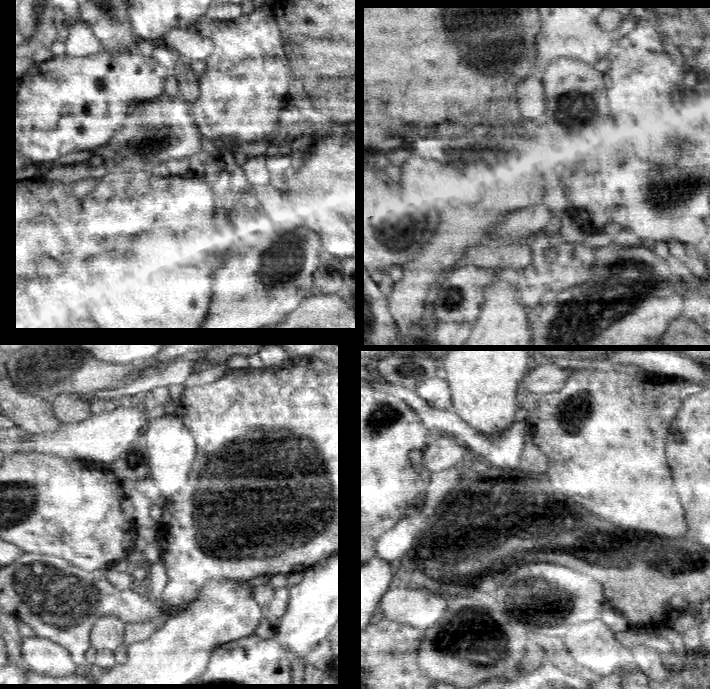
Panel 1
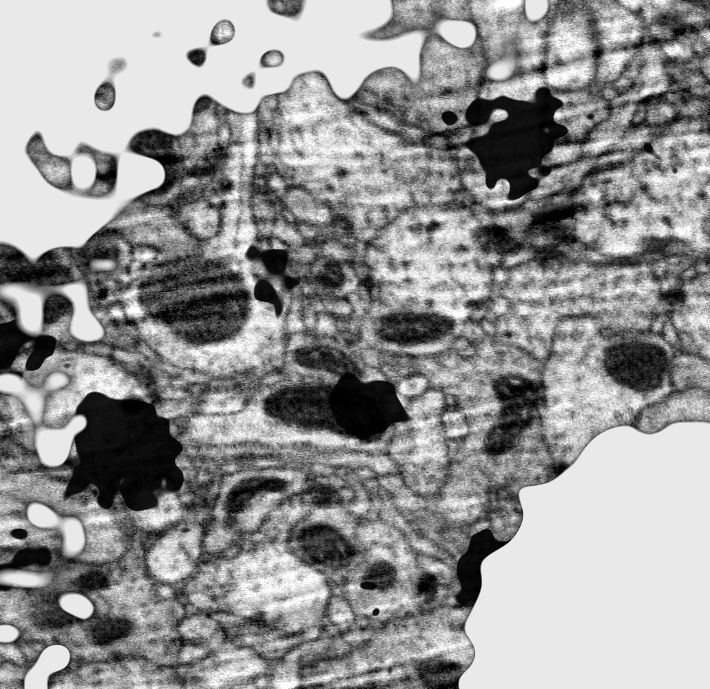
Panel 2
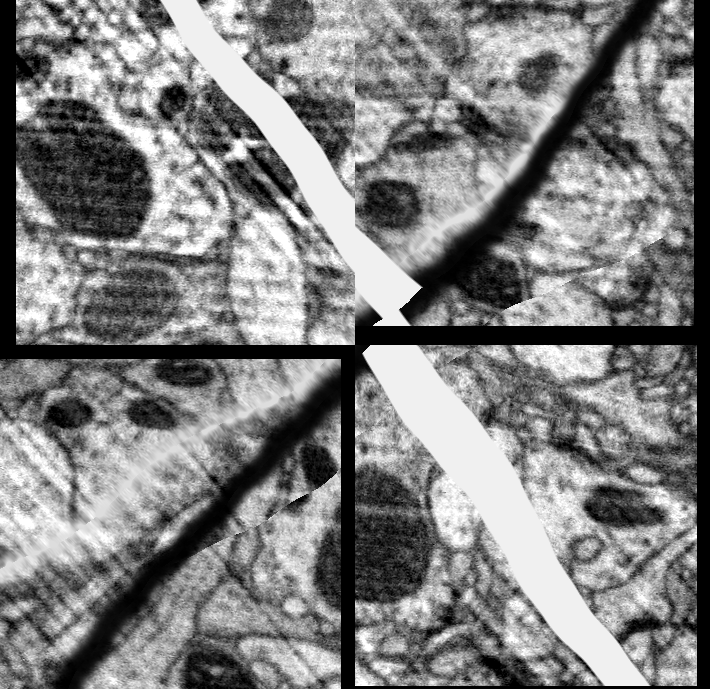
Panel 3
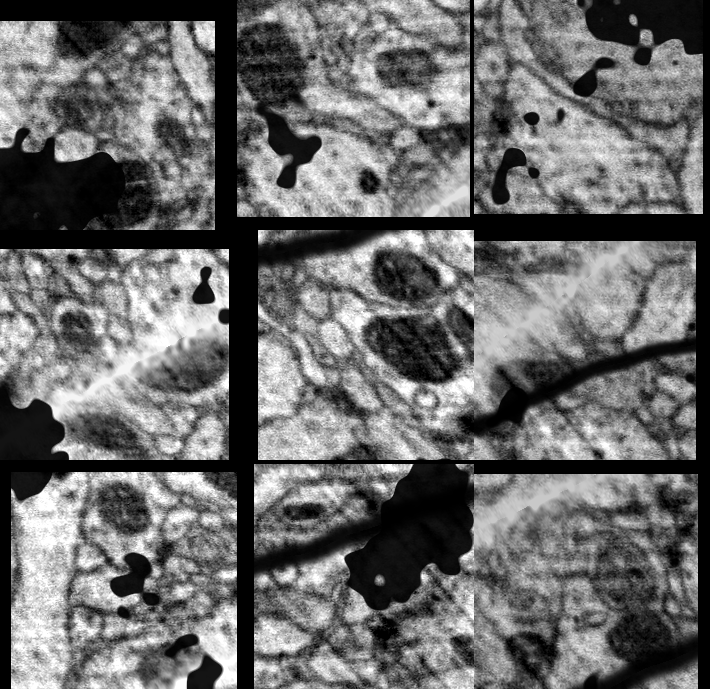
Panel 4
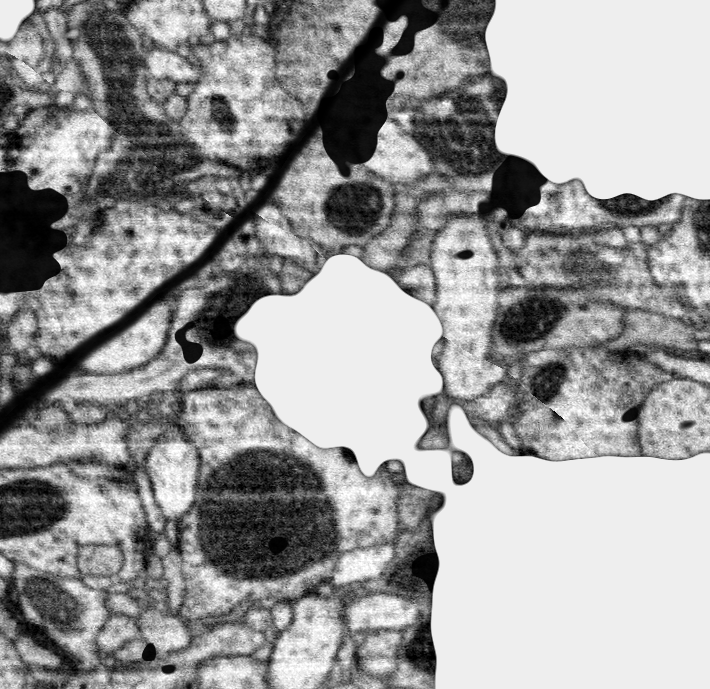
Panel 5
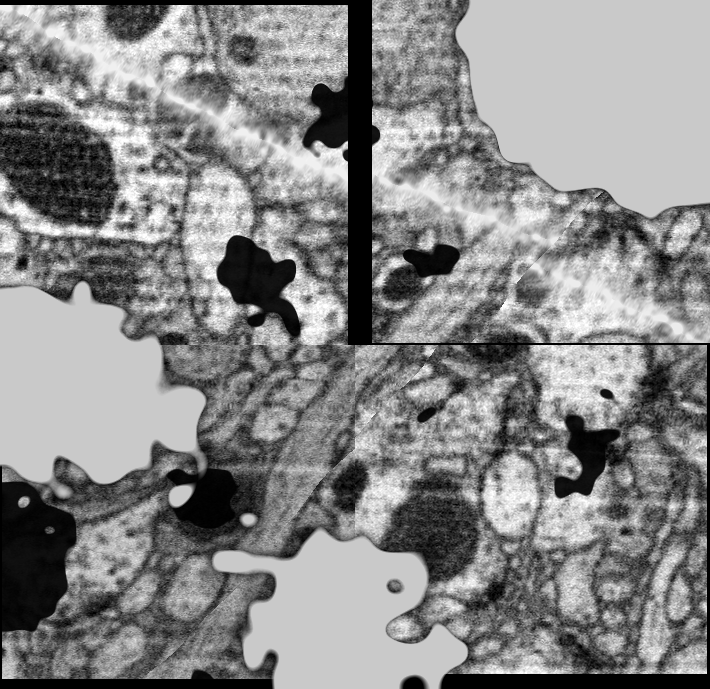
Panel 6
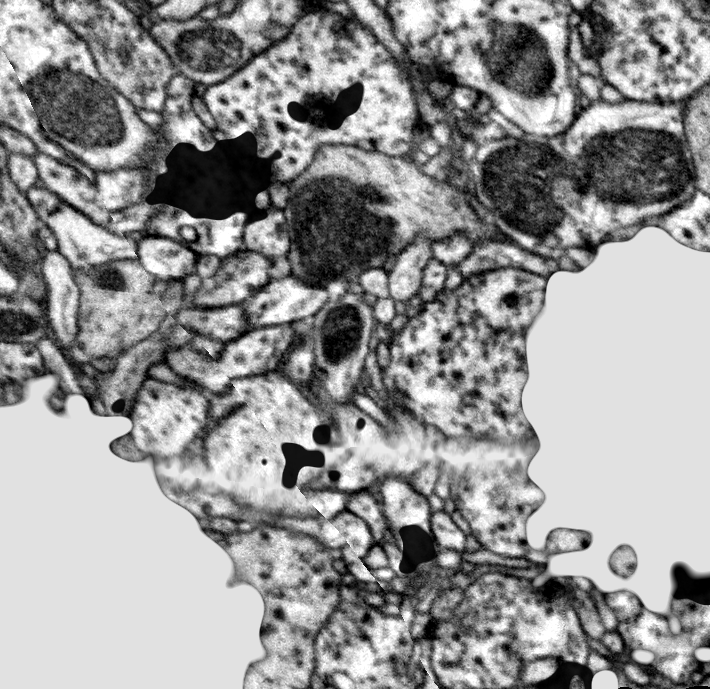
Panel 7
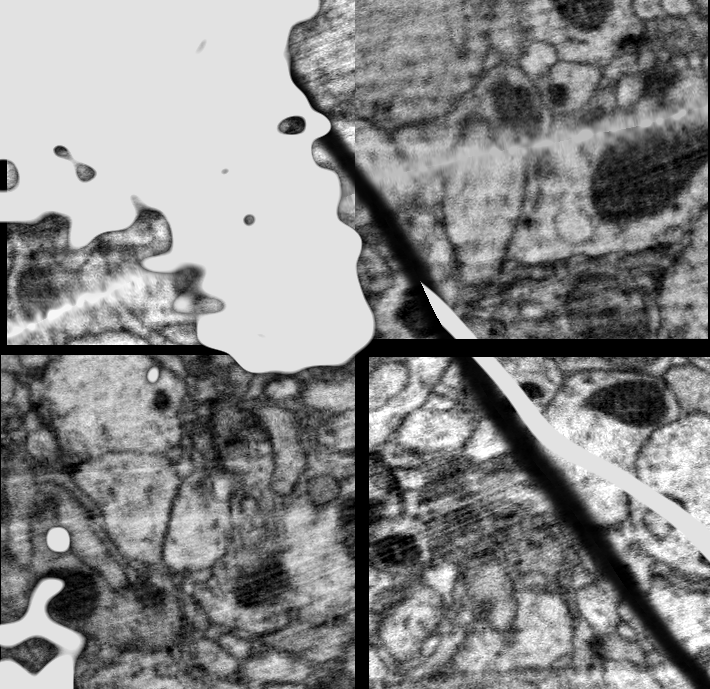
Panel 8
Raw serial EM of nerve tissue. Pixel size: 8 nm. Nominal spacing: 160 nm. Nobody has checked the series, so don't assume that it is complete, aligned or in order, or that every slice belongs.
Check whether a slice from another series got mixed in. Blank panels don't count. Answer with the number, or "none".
7

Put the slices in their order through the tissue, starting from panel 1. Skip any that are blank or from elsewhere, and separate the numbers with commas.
1, 5, 3, 6, 8, 4, 2

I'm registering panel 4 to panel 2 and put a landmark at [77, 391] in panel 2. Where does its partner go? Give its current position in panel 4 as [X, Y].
[308, 172]

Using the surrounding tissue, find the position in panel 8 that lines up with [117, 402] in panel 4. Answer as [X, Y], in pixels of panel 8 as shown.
[386, 371]

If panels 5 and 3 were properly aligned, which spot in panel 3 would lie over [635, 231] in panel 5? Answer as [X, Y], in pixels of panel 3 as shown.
[85, 250]

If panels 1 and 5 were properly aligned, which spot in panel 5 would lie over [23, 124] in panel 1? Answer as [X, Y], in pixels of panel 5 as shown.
[37, 153]

